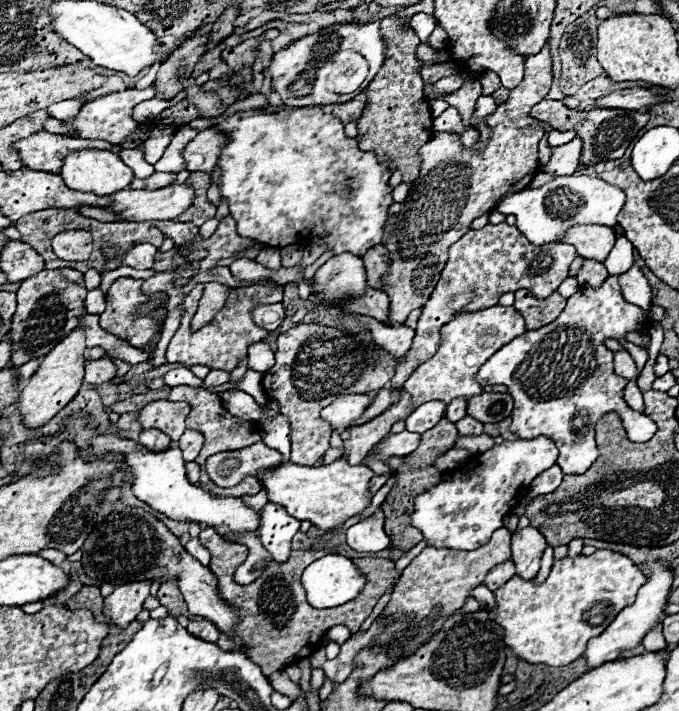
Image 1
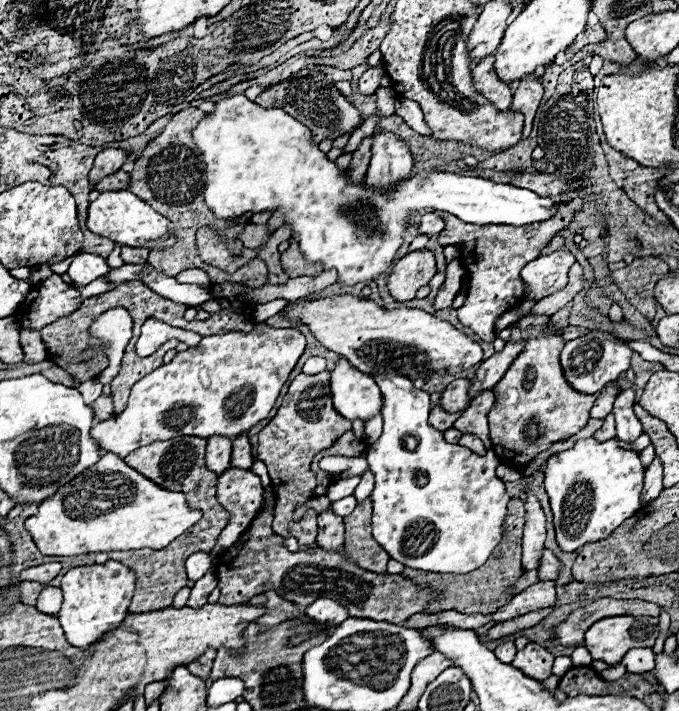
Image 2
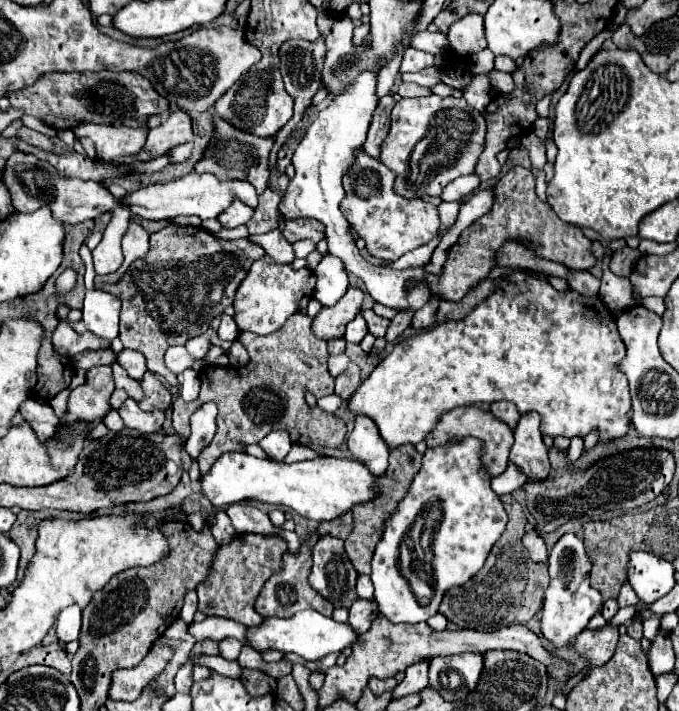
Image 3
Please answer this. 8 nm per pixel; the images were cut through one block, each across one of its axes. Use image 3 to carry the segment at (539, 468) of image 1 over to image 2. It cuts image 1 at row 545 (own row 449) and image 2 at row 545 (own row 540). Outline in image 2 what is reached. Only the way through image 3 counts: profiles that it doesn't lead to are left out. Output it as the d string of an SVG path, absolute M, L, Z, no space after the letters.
M384 372L376 376L376 382L384 400L384 432L366 454L368 466L374 474L374 490L370 496L374 504L374 540L388 552L392 560L408 568L436 574L468 574L480 568L502 540L502 524L510 500L504 482L494 474L498 466L496 454L488 450L484 456L476 456L464 446L448 444L444 436L428 424L430 396L422 390L416 390L408 378L396 372Z

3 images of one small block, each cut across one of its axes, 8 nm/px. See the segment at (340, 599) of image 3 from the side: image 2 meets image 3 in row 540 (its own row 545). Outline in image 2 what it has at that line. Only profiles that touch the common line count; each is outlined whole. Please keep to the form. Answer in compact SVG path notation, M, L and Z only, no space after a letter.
M330 508L320 512L318 516L318 548L324 548L328 552L340 552L344 544L344 522L340 516L336 516Z

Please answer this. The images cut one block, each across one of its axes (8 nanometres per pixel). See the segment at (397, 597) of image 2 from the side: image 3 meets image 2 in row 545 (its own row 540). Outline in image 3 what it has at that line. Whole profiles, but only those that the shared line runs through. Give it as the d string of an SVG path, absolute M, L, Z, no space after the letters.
M238 534L228 546L220 546L210 576L196 588L200 598L198 610L206 616L230 618L244 626L260 624L260 620L264 618L260 618L254 610L254 602L260 588L272 576L272 572L280 570L282 552L286 552L286 542L280 536L260 534Z

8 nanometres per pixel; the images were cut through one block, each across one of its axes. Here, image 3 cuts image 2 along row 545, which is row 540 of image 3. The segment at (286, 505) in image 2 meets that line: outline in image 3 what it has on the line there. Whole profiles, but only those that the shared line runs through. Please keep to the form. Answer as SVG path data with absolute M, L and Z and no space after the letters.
M306 536L306 540L300 542L298 554L292 554L290 550L284 552L282 570L274 572L270 576L270 580L262 586L260 594L258 594L256 612L260 616L264 616L264 618L282 618L284 616L286 618L286 616L294 616L296 612L306 610L306 608L314 608L320 614L332 614L334 606L308 584L308 574L310 574L310 568L312 568L312 550L310 548L312 548L310 546L310 538Z

